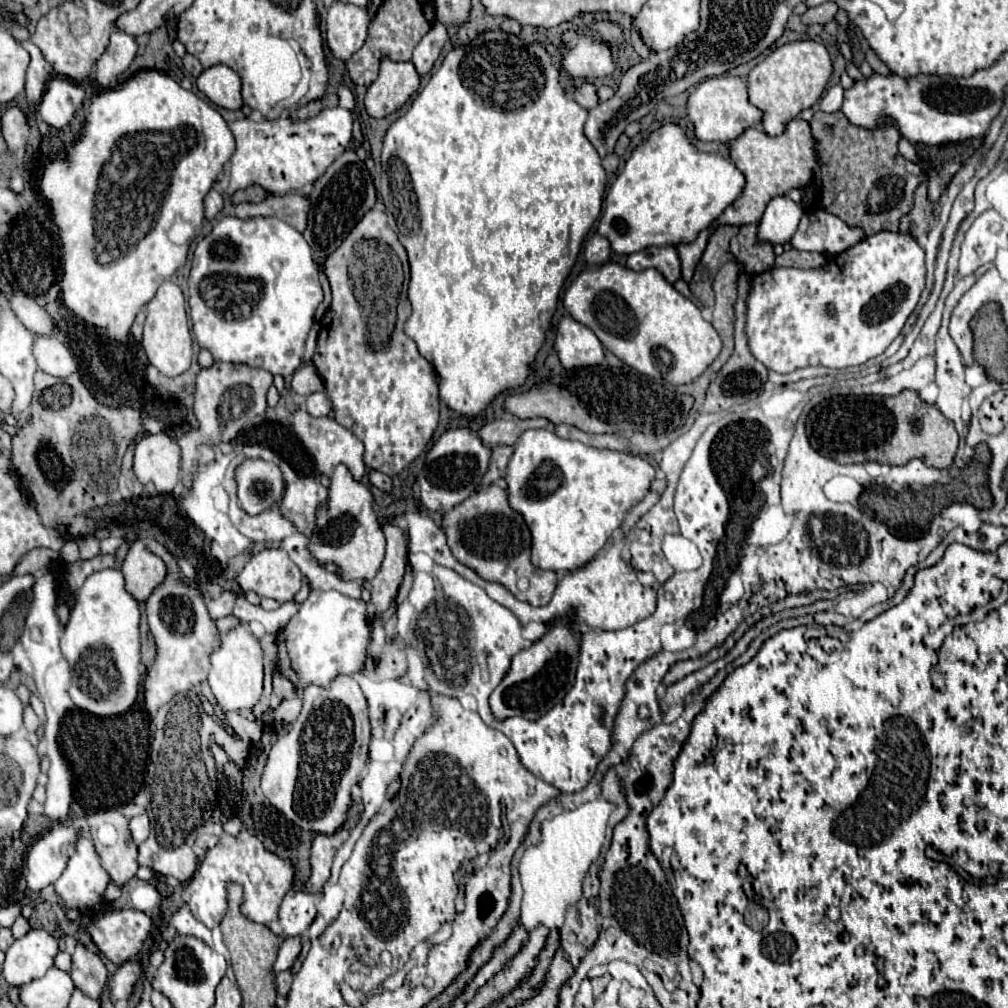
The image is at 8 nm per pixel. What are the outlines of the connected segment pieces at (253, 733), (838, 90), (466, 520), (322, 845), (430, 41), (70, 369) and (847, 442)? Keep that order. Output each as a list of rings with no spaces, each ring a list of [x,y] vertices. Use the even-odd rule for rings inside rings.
[[[224,710],[224,713],[227,721],[244,742],[253,744],[261,739],[262,727],[257,725],[255,721],[246,719],[236,712]]]
[[[833,85],[821,97],[819,107],[821,107],[823,113],[833,113],[833,111],[839,111],[841,109],[841,103],[843,103],[843,87],[841,85]]]
[[[489,485],[469,495],[469,499],[455,505],[451,511],[443,513],[441,529],[447,535],[447,545],[453,557],[465,567],[473,569],[481,579],[501,583],[521,601],[533,605],[549,603],[557,587],[557,575],[553,571],[543,571],[533,567],[529,559],[529,551],[531,551],[529,529],[525,527],[521,515],[517,515],[517,511],[513,511],[505,503],[503,487]]]
[[[337,829],[333,835],[317,835],[311,845],[311,873],[305,883],[305,891],[319,893],[329,879],[329,867],[333,861],[333,851],[349,837],[349,831]]]
[[[437,21],[431,31],[419,41],[419,45],[415,47],[413,51],[413,65],[417,67],[419,75],[425,75],[427,71],[431,71],[433,63],[437,61],[443,45],[447,41],[447,31],[445,31],[445,25],[441,21]]]
[[[39,335],[33,341],[33,357],[41,371],[55,375],[55,377],[69,377],[77,371],[77,363],[67,349],[55,335]]]
[[[901,391],[899,395],[893,397],[881,397],[881,395],[847,395],[847,397],[831,397],[821,401],[819,405],[815,405],[807,417],[807,437],[811,447],[837,461],[837,463],[865,463],[865,461],[885,461],[891,465],[905,465],[911,459],[921,459],[931,467],[949,467],[953,463],[955,451],[957,451],[957,431],[953,427],[953,423],[949,423],[949,419],[945,419],[945,415],[941,415],[941,411],[935,405],[925,403],[915,391]]]

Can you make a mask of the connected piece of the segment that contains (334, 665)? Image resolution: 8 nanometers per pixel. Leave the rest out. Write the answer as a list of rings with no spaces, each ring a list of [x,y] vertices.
[[[313,589],[299,605],[299,611],[281,629],[277,639],[285,645],[289,659],[289,669],[283,669],[283,675],[295,685],[297,691],[303,691],[307,685],[329,689],[337,675],[353,675],[363,667],[369,643],[365,603],[343,597],[337,591]]]

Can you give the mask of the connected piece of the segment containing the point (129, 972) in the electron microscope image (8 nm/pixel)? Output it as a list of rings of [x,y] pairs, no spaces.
[[[125,961],[123,965],[119,965],[117,971],[113,973],[111,981],[109,981],[111,1001],[129,999],[129,995],[133,993],[133,985],[135,985],[139,975],[141,975],[141,967],[137,961]]]

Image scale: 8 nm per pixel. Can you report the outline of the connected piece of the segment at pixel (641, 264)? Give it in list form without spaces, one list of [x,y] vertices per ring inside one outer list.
[[[647,247],[639,253],[631,253],[627,257],[627,267],[633,271],[643,271],[653,267],[669,283],[675,283],[681,277],[681,263],[675,247]]]

